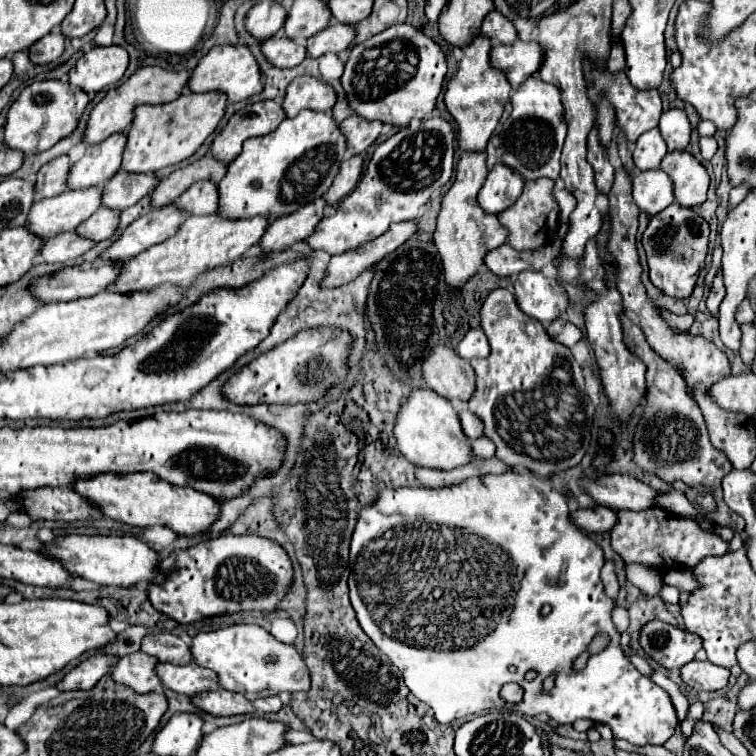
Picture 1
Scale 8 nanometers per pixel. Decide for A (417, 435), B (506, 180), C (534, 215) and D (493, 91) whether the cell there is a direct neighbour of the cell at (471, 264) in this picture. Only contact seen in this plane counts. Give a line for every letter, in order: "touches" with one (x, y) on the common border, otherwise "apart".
A: apart
B: touches (479, 202)
C: touches (501, 227)
D: touches (474, 152)

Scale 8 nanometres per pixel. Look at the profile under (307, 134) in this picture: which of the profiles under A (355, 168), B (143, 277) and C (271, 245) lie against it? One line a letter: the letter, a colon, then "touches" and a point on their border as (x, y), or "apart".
A: touches (336, 175)
B: touches (242, 218)
C: touches (295, 210)

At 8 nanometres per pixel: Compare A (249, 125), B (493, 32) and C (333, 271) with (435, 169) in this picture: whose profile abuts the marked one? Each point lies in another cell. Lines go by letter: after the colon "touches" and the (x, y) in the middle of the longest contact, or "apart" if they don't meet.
A: apart
B: apart
C: touches (374, 238)

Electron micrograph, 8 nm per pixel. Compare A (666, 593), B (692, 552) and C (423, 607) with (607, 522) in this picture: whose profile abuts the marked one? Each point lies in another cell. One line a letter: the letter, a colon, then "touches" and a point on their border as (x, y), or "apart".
A: apart
B: touches (616, 521)
C: touches (576, 525)

